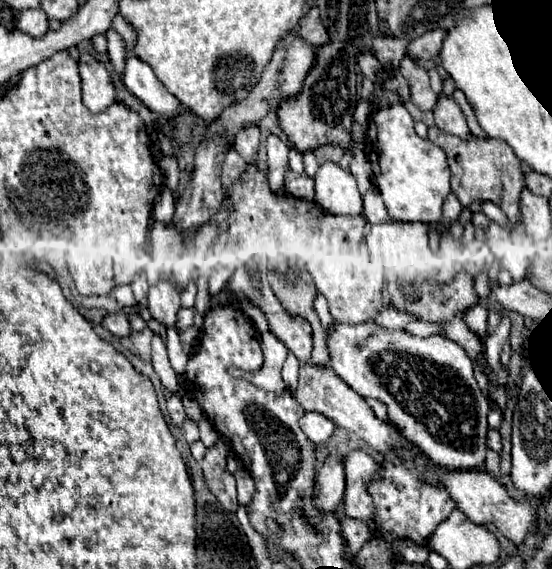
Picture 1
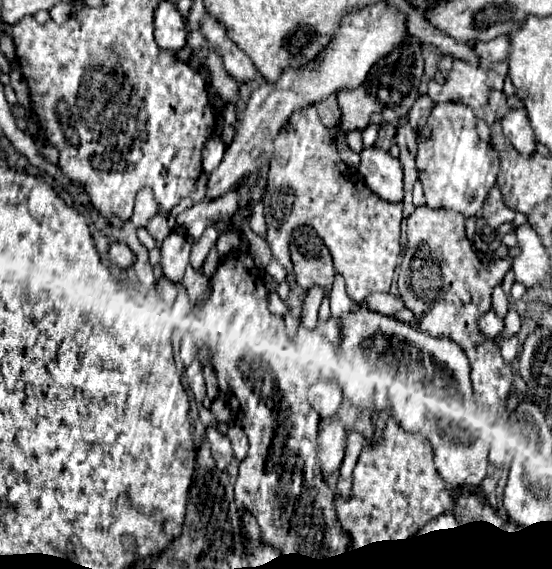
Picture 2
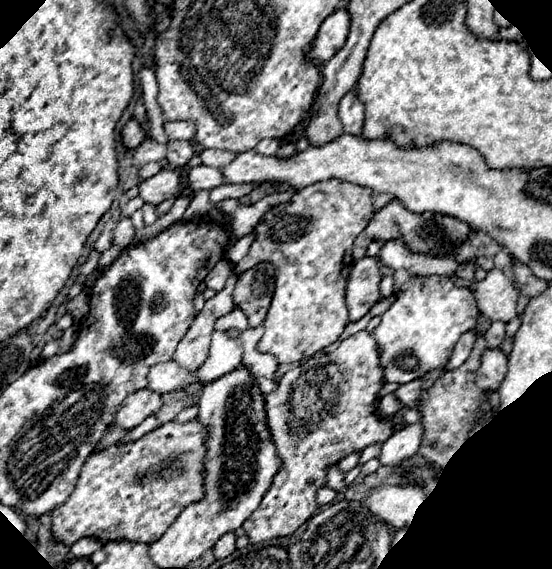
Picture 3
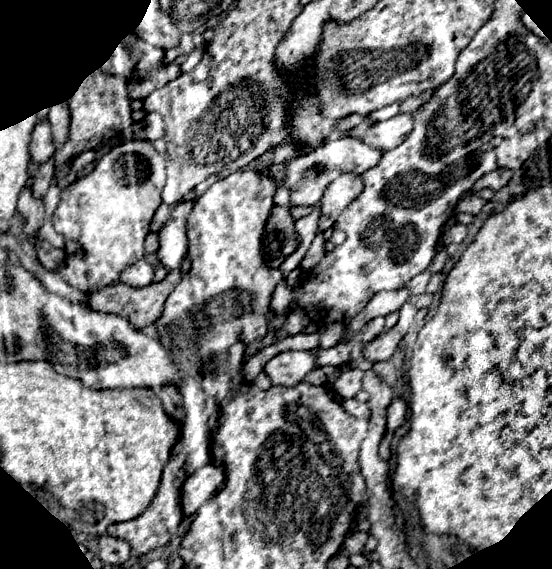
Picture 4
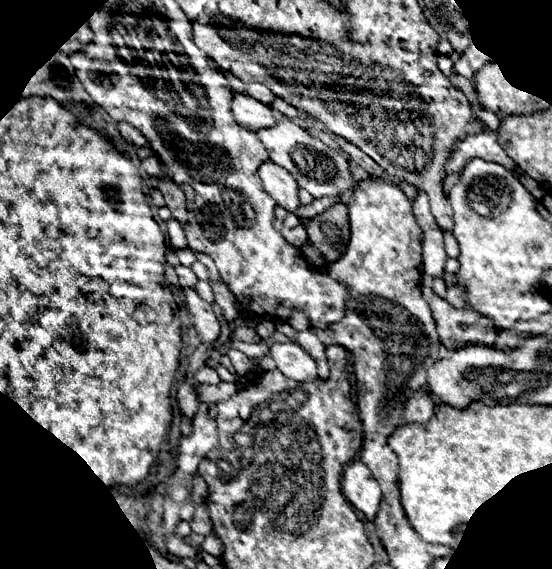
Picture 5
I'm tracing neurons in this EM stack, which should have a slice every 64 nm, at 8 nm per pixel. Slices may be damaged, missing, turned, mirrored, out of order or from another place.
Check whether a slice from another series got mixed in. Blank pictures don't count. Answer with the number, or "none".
none

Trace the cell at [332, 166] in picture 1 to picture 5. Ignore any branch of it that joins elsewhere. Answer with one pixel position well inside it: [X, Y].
[434, 257]

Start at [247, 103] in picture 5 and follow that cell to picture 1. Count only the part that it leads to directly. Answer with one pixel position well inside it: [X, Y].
[331, 486]

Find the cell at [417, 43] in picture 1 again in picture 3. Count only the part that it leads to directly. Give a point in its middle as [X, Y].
[531, 287]

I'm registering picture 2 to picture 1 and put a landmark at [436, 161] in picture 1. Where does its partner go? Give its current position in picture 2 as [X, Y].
[489, 161]

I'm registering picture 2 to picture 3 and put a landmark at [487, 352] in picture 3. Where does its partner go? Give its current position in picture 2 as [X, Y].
[510, 129]

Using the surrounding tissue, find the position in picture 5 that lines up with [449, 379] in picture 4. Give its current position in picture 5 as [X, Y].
[140, 341]

